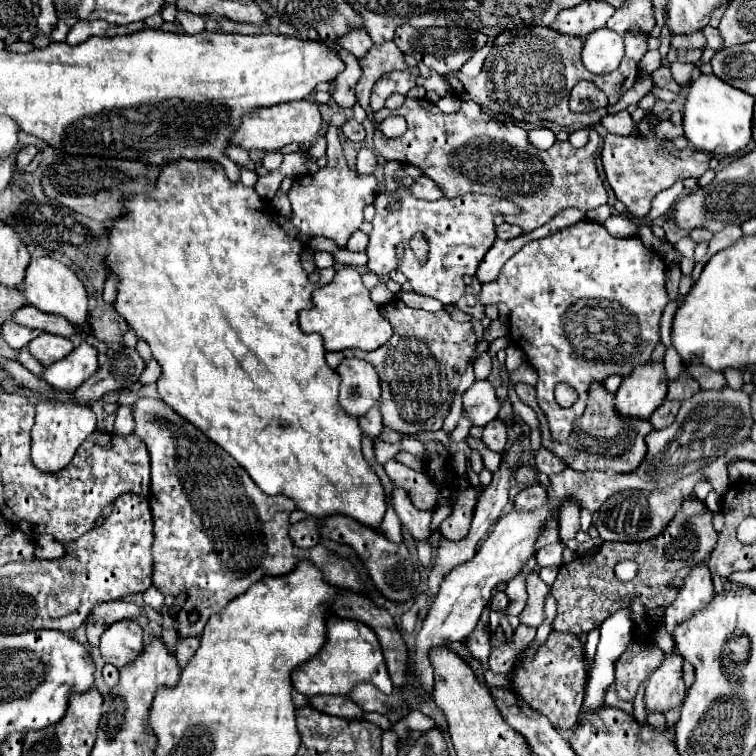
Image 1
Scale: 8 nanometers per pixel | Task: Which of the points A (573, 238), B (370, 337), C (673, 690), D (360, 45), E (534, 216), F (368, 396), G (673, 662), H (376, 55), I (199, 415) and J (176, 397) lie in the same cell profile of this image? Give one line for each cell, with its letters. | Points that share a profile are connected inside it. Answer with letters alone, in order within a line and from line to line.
A
B
C G
D
E
F
H
I J

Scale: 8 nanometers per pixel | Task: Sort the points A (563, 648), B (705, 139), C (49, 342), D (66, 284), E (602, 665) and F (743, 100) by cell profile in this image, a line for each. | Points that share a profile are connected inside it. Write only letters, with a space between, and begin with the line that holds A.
A
B F
C
D
E

